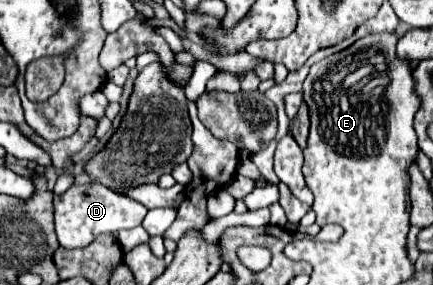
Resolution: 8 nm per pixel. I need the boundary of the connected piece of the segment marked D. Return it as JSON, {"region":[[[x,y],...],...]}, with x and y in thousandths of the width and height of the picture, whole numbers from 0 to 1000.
{"region":[[[238,649],[164,656],[145,684],[127,691],[122,712],[132,832],[187,832],[187,867],[206,860],[233,818],[270,818],[275,804],[303,804],[312,789],[326,789],[339,747],[339,726],[330,726],[326,712],[270,684],[266,670]]]}

